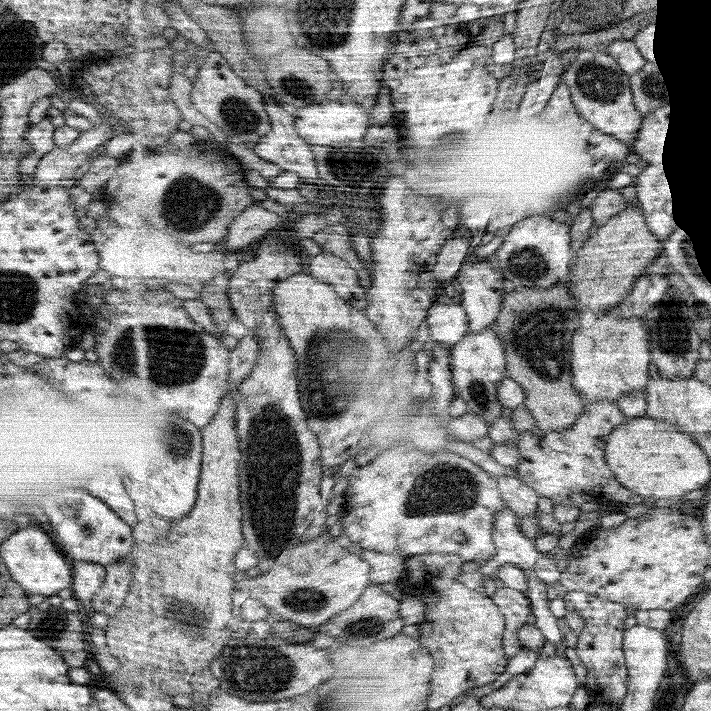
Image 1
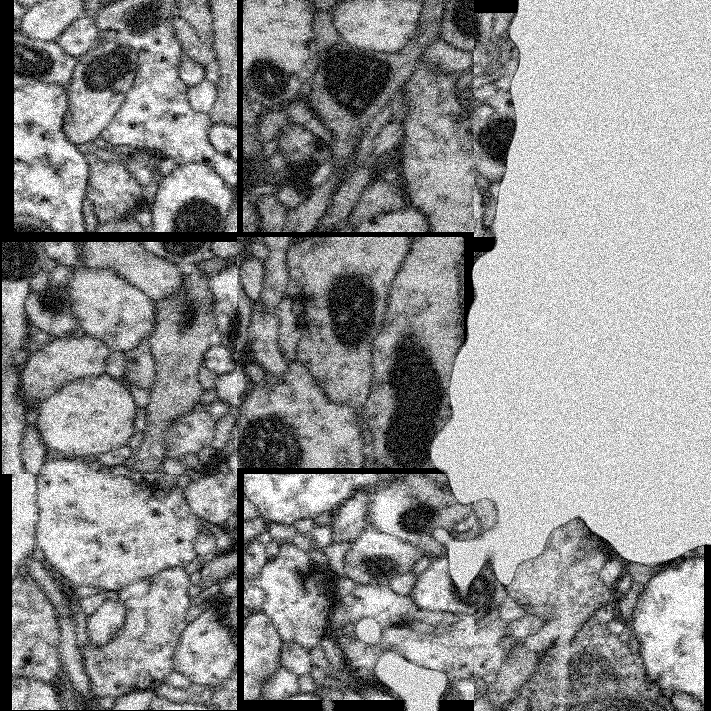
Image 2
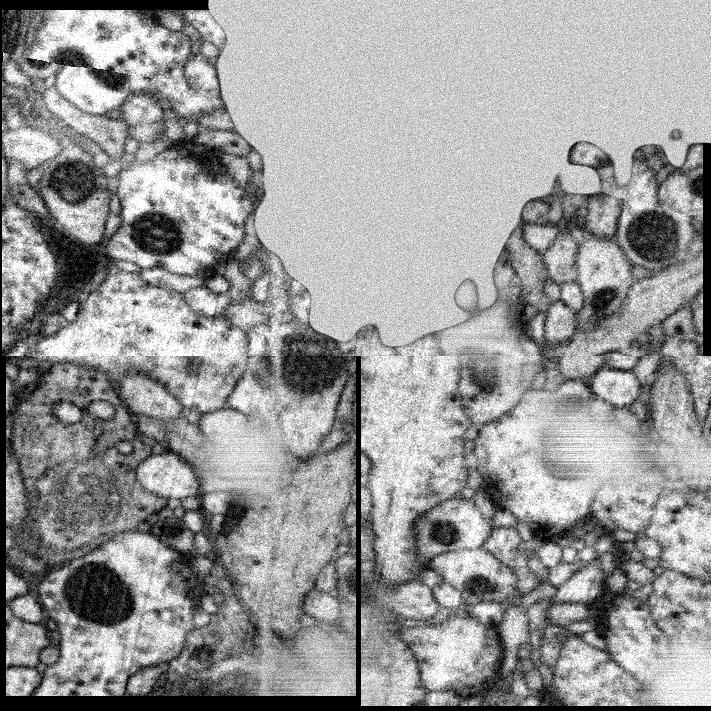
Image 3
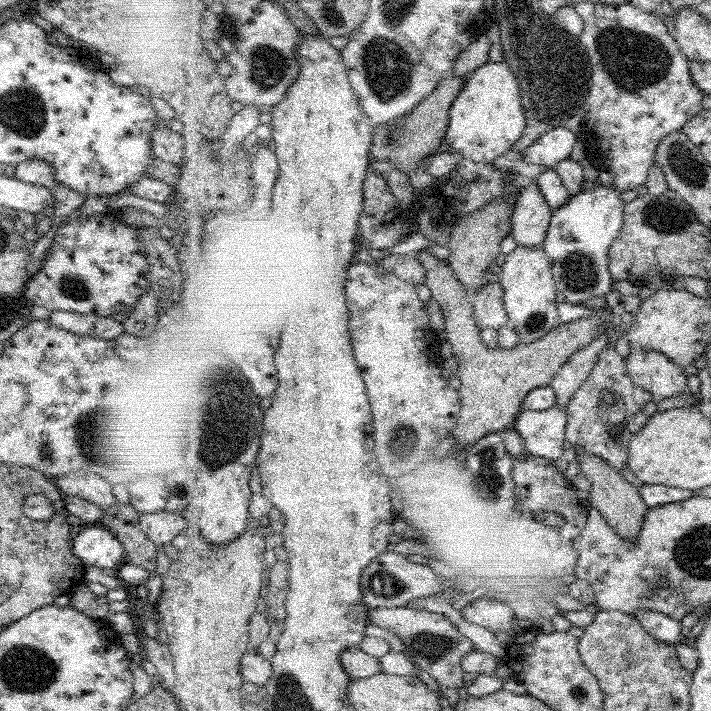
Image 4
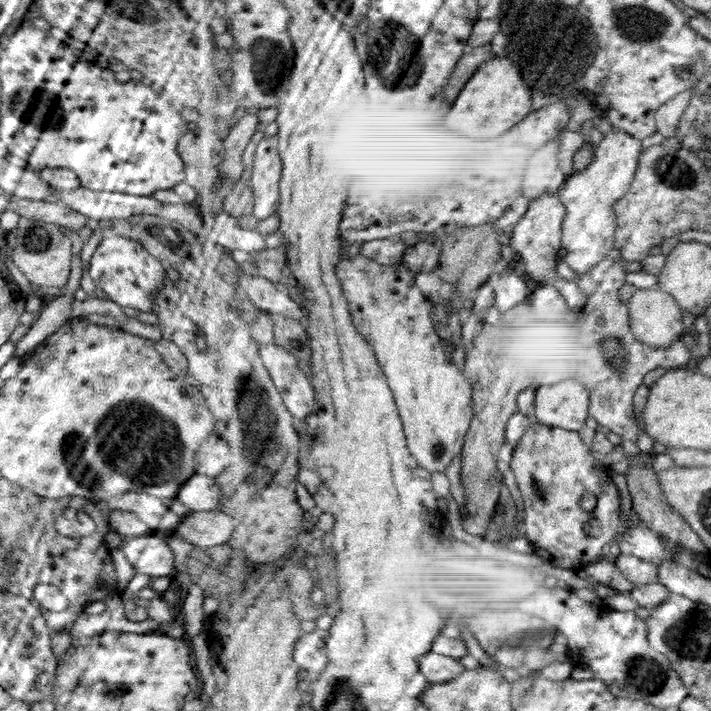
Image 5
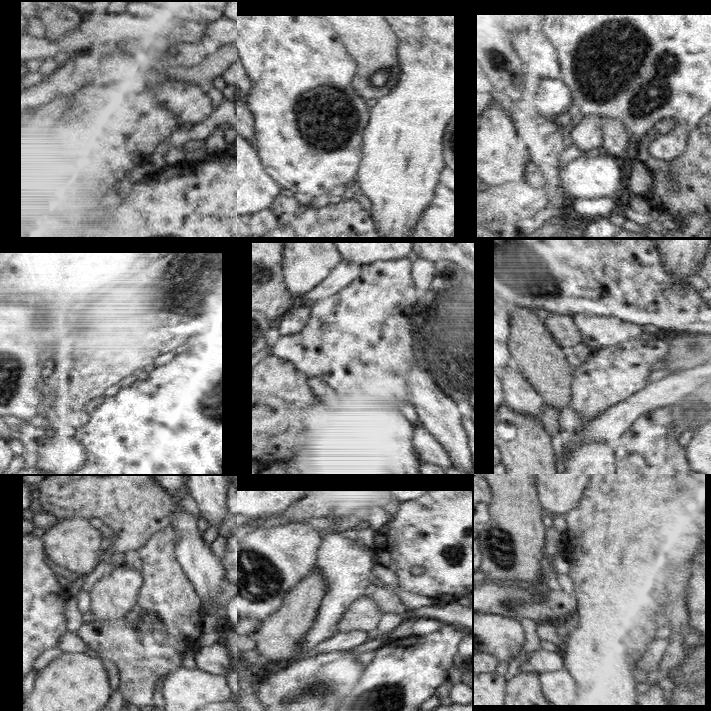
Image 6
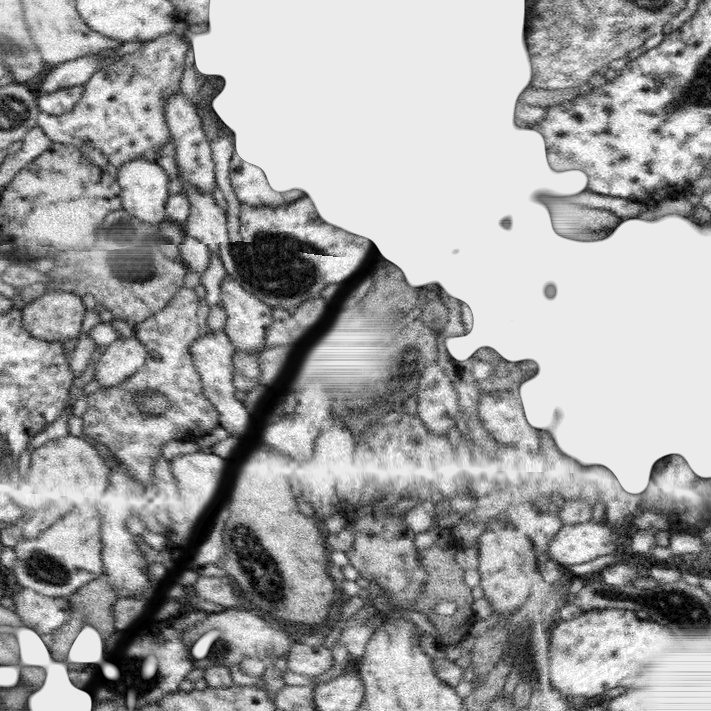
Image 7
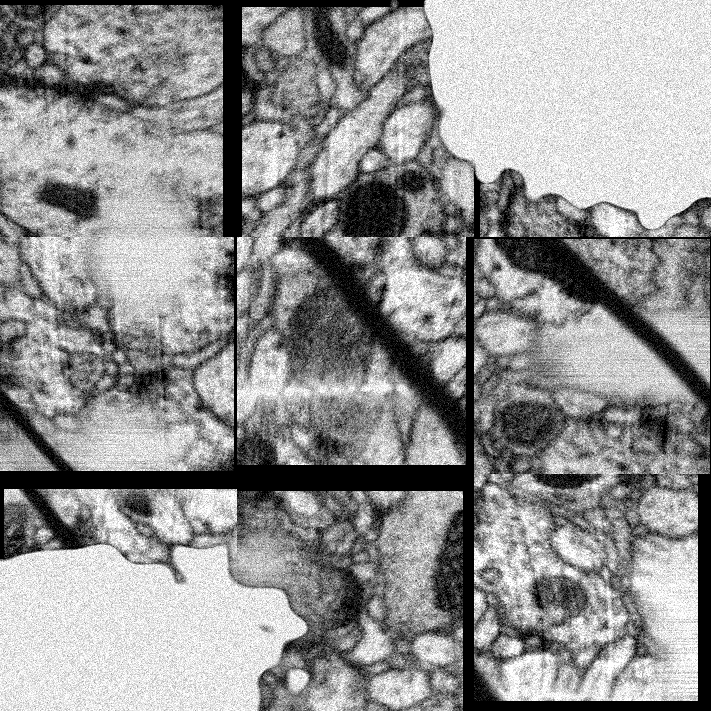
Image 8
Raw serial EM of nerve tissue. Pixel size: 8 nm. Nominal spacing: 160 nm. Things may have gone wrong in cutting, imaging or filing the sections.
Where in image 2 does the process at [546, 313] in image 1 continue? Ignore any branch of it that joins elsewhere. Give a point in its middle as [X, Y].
[183, 321]

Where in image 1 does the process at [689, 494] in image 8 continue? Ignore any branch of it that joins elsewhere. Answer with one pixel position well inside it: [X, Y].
[616, 356]

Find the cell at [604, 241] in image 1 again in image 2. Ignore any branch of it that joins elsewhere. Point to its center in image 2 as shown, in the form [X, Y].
[112, 248]

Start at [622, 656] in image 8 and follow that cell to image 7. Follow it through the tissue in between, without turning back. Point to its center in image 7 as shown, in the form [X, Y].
[125, 570]

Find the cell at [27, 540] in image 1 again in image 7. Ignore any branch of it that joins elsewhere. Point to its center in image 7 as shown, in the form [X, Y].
[574, 544]

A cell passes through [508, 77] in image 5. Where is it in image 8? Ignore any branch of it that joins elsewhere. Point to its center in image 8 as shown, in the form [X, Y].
[254, 159]

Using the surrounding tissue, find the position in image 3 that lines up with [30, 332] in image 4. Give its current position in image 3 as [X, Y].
[114, 284]

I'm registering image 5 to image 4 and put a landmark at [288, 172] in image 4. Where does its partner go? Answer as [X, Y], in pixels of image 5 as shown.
[292, 164]

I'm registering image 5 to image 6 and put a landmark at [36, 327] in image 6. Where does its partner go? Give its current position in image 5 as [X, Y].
[226, 15]

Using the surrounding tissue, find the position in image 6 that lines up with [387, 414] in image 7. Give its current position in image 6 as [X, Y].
[648, 466]

